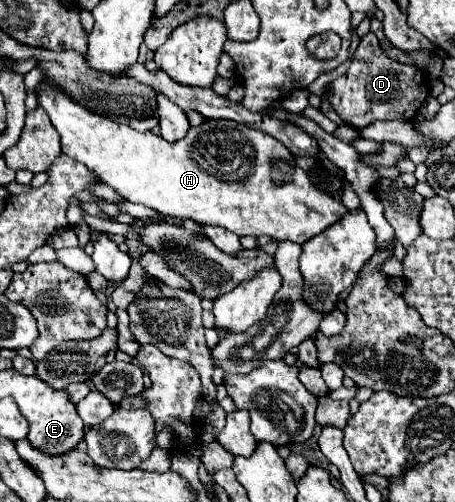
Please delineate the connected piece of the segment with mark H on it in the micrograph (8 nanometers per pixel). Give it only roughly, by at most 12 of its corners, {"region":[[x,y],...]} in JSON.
{"region":[[73,101],[61,151],[131,203],[299,245],[349,209],[229,119],[169,143]]}

